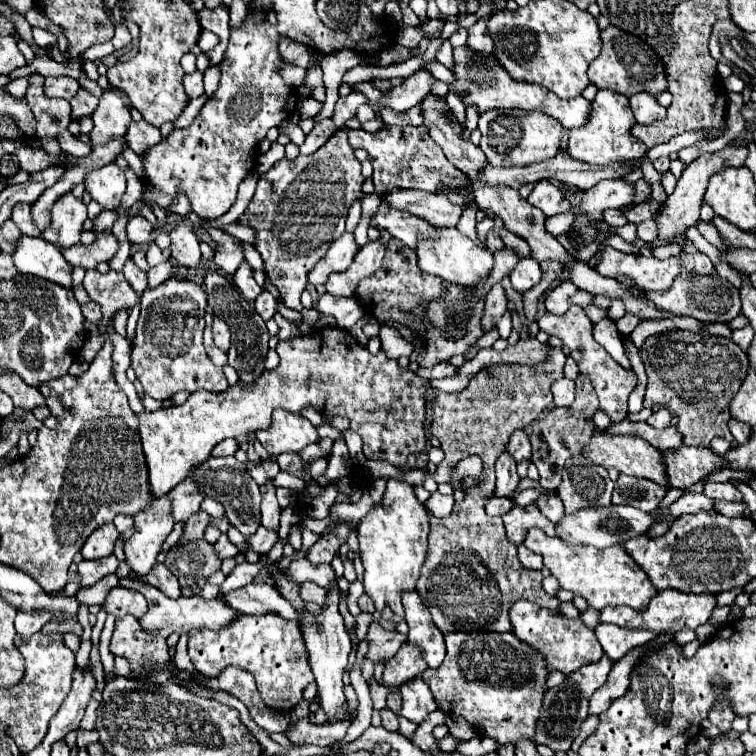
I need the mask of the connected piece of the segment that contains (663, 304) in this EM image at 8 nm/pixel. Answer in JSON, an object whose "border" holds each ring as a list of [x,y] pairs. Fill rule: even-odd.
{"border":[[[691,240],[681,242],[681,272],[673,280],[673,286],[665,292],[641,292],[643,298],[651,300],[651,304],[661,312],[671,312],[675,316],[689,316],[701,322],[721,322],[727,324],[735,316],[741,314],[741,300],[735,294],[735,288],[729,280],[721,278],[713,266],[713,262],[701,254]]]}

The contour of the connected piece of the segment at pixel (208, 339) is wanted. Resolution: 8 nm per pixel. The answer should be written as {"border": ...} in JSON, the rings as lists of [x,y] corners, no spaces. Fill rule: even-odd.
{"border":[[[205,330],[203,340],[205,340],[205,350],[207,350],[207,356],[211,358],[211,362],[213,362],[215,366],[225,366],[225,364],[227,364],[227,354],[213,344],[213,334],[211,334],[211,330]]]}

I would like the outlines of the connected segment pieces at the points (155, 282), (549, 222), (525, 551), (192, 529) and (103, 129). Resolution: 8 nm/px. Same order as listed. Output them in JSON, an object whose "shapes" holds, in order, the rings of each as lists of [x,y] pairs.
{"shapes":[[[[163,262],[163,264],[159,264],[159,266],[155,266],[155,268],[151,268],[149,272],[147,272],[147,276],[149,276],[149,286],[159,286],[161,282],[165,282],[167,278],[169,278],[169,274],[171,274],[171,270],[177,270],[177,272],[181,272],[183,276],[187,276],[187,268],[183,268],[183,266],[173,266],[173,262]]],[[[569,210],[567,216],[553,216],[553,218],[547,218],[545,220],[545,230],[551,234],[551,236],[559,236],[563,232],[567,232],[575,222],[575,214]]],[[[519,546],[519,560],[529,570],[541,570],[543,568],[543,558],[539,554],[531,552],[529,548],[523,548],[523,546]]],[[[203,510],[195,512],[195,514],[185,522],[185,534],[183,534],[181,542],[183,542],[183,540],[189,540],[189,538],[199,538],[199,536],[203,536],[203,532],[205,532],[205,528],[207,528],[209,522],[211,522],[211,516],[209,516],[207,512],[203,512]]],[[[107,90],[99,98],[97,110],[91,114],[95,128],[91,132],[91,144],[105,144],[115,136],[123,136],[131,122],[131,100],[127,94]]]]}

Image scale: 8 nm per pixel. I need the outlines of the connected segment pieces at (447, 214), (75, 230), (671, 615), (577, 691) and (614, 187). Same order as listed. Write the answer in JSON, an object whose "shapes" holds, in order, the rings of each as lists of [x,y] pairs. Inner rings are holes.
{"shapes":[[[[421,190],[391,192],[391,196],[383,196],[383,200],[399,210],[407,210],[419,218],[425,218],[435,226],[457,226],[463,214],[463,206],[453,204],[447,196]]],[[[73,194],[61,196],[51,210],[51,224],[43,230],[43,240],[55,248],[71,248],[79,244],[83,222],[87,220],[87,206]]],[[[661,590],[649,604],[649,608],[645,612],[635,612],[627,606],[605,606],[599,612],[599,620],[601,622],[611,622],[623,628],[645,628],[645,630],[653,630],[653,632],[665,632],[665,630],[683,630],[683,628],[699,628],[701,624],[705,624],[711,616],[711,612],[717,606],[717,598],[713,594],[685,594],[679,590]]],[[[603,656],[597,664],[587,664],[587,666],[579,668],[577,672],[569,674],[567,678],[561,672],[551,672],[547,676],[547,688],[551,688],[551,690],[545,692],[543,706],[539,712],[539,720],[535,724],[533,742],[549,746],[553,752],[559,752],[559,750],[567,752],[571,748],[571,742],[577,738],[583,720],[587,718],[587,700],[591,698],[591,694],[597,688],[601,688],[605,684],[611,666],[613,666],[611,660],[607,656]],[[563,680],[565,680],[565,684],[561,686]]],[[[603,180],[589,188],[581,198],[581,212],[593,222],[603,220],[603,212],[609,208],[621,208],[633,200],[633,186],[623,180]]]]}

